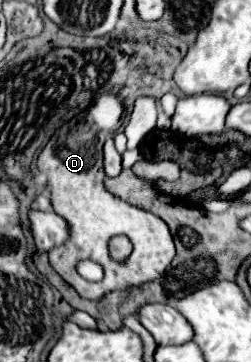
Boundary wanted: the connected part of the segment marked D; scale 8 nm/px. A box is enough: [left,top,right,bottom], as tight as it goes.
[36,95,176,299]

